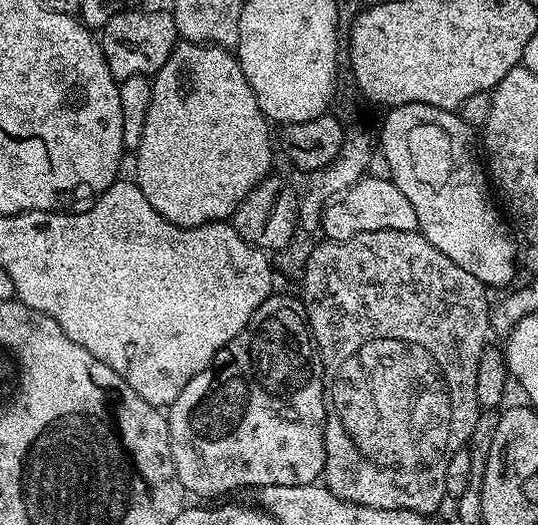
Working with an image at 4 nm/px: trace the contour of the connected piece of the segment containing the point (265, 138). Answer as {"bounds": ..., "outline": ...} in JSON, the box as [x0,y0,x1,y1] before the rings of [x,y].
{"bounds":[133,41,274,226],"outline":[[[179,41],[174,51],[168,56],[168,60],[158,69],[158,73],[153,75],[150,91],[152,100],[148,104],[148,120],[144,120],[144,136],[140,136],[140,144],[136,151],[138,159],[134,162],[135,175],[133,174],[133,177],[138,183],[140,192],[148,196],[148,204],[152,204],[152,208],[160,212],[164,220],[177,226],[199,226],[209,222],[227,221],[238,209],[238,205],[246,199],[248,192],[252,192],[252,188],[259,186],[271,173],[270,165],[274,162],[274,150],[270,147],[271,123],[262,113],[260,104],[240,68],[237,57],[225,46],[205,46],[199,42]]]}

